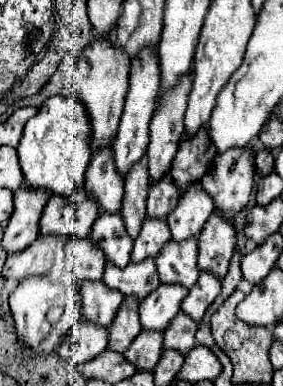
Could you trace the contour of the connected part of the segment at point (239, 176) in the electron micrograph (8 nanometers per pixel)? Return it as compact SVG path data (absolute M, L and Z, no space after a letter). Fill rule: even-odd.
M235 148L215 156L213 170L201 180L201 186L213 198L217 214L235 218L249 202L253 188L253 158L249 148Z

